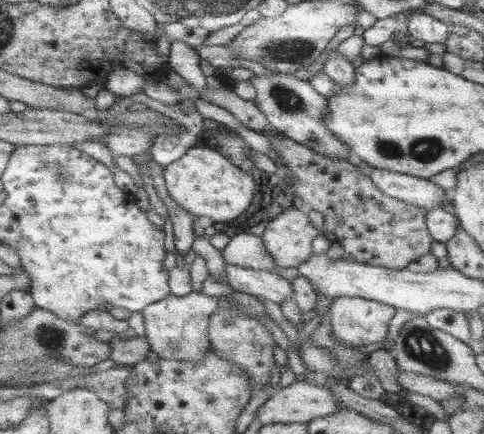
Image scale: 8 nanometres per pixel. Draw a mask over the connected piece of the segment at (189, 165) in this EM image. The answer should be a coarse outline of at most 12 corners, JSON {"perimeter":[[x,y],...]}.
{"perimeter":[[193,147],[166,167],[168,189],[195,216],[241,217],[255,173],[221,150]]}

